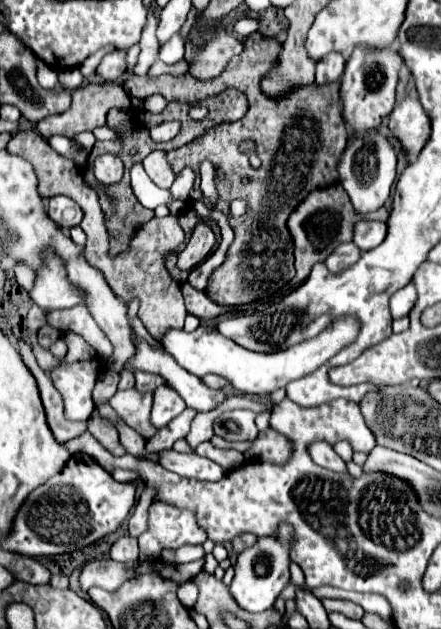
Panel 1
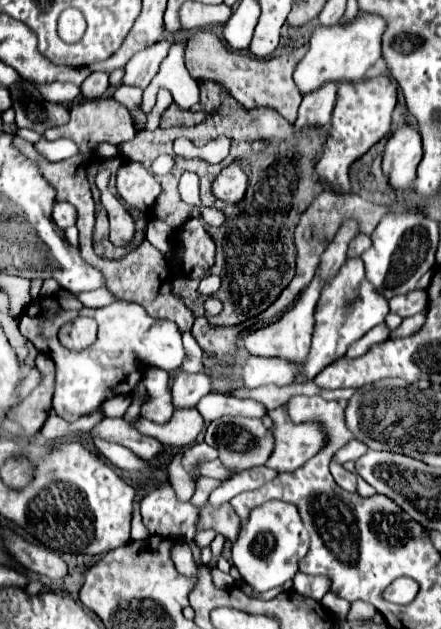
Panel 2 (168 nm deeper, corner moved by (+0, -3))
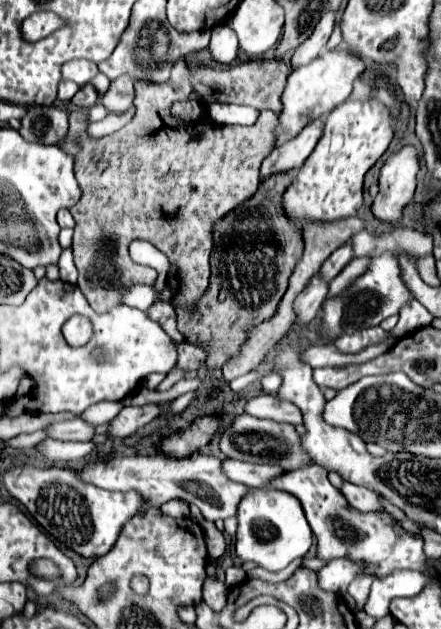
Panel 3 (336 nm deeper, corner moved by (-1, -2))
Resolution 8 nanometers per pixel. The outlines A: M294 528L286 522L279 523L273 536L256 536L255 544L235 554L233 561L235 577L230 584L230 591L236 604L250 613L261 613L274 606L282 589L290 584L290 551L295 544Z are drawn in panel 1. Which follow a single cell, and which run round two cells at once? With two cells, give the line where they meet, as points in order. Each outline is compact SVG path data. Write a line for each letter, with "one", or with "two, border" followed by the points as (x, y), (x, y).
A: one

